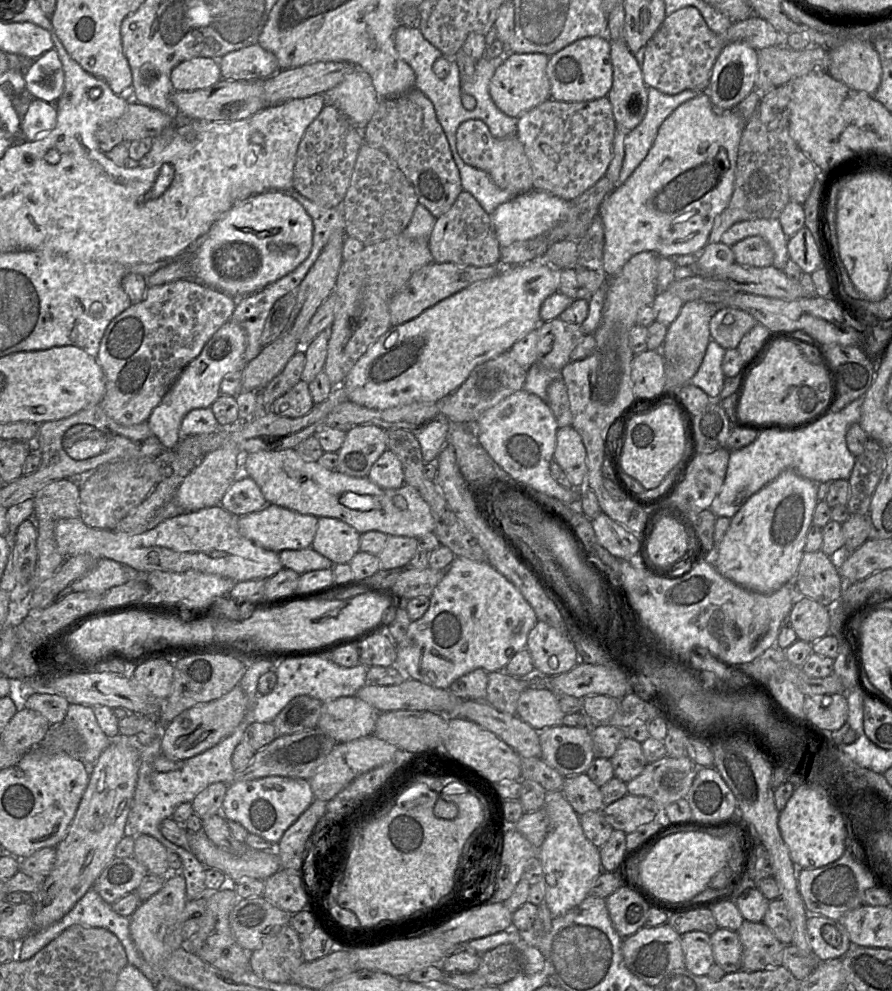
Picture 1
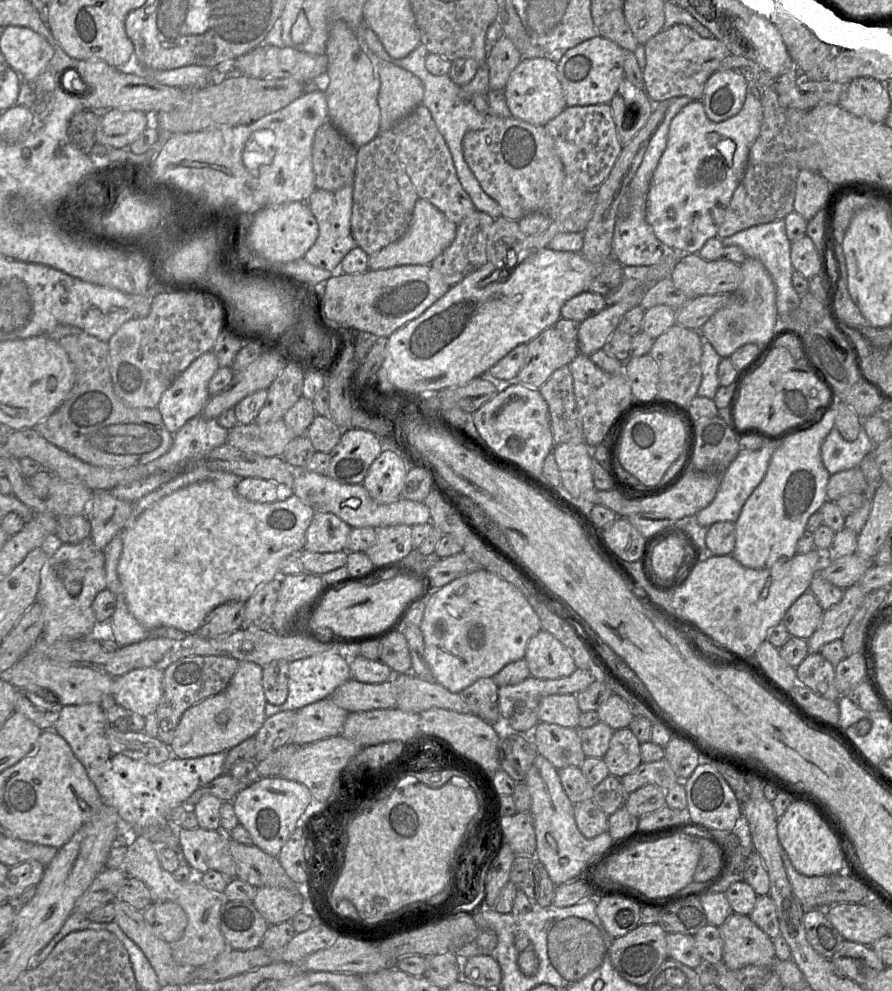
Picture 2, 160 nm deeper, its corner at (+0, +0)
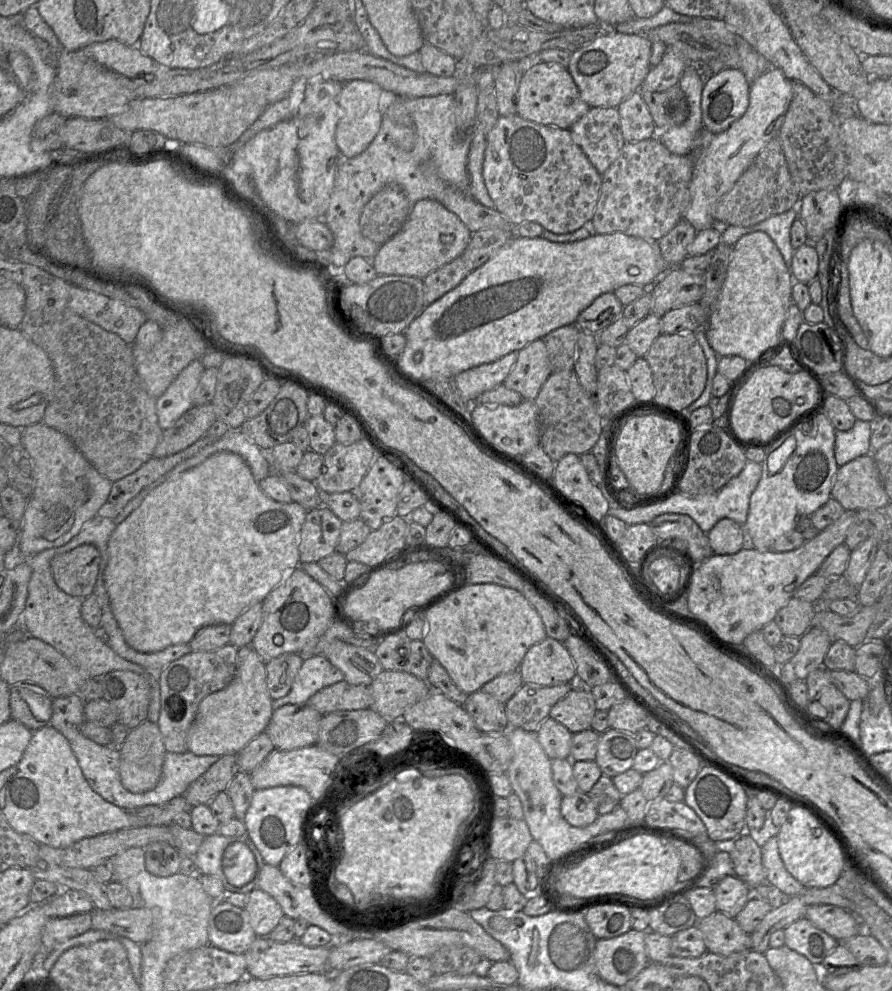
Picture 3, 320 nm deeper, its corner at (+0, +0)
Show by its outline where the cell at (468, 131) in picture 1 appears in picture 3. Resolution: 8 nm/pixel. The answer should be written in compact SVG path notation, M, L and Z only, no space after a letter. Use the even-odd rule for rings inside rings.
M519 115L500 116L486 137L483 179L497 209L512 226L537 222L555 234L589 226L602 175L573 141L569 129L537 124Z

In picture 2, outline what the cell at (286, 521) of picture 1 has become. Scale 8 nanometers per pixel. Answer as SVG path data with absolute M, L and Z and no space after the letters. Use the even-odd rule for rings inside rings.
M210 481L192 483L173 492L146 509L131 529L120 533L123 547L118 563L118 575L130 613L147 630L165 626L176 628L186 634L197 632L215 608L231 601L246 602L260 586L279 577L281 561L288 555L304 549L306 530L314 513L310 506L295 495L273 503L257 503L241 497L234 489L220 489Z

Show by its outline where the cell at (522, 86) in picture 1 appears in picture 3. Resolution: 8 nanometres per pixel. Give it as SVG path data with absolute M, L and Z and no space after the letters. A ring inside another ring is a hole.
M544 62L532 64L523 73L517 92L516 106L516 114L521 118L560 129L570 129L590 110L588 104L582 100L579 89L567 68Z

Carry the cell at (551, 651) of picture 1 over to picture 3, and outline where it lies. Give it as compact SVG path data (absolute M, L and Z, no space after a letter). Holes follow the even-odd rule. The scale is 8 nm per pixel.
M550 637L530 647L519 672L524 684L555 686L572 683L582 686L577 682L576 666L563 642Z

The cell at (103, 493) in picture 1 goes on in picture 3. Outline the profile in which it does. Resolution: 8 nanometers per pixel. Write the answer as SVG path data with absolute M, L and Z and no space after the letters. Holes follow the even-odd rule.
M84 544L58 554L51 560L51 572L57 586L71 596L93 594L100 569L101 555L97 547Z

